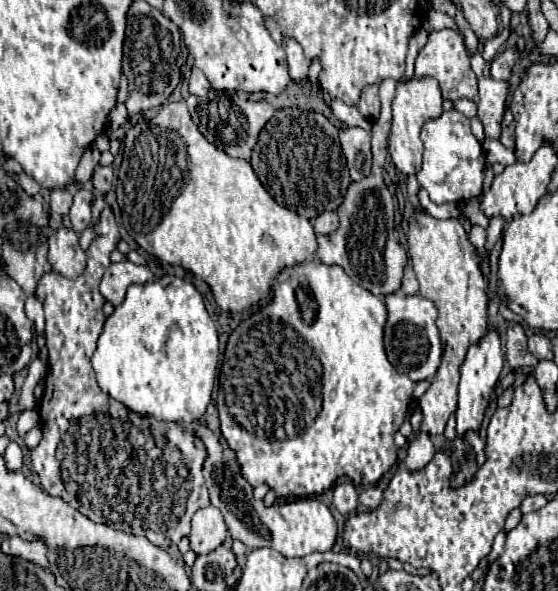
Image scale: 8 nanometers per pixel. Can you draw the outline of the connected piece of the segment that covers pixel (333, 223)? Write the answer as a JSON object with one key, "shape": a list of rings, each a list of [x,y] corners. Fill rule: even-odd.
{"shape":[[[324,211],[324,215],[318,215],[316,219],[312,219],[314,231],[316,233],[334,233],[338,229],[338,217],[334,211]]]}

